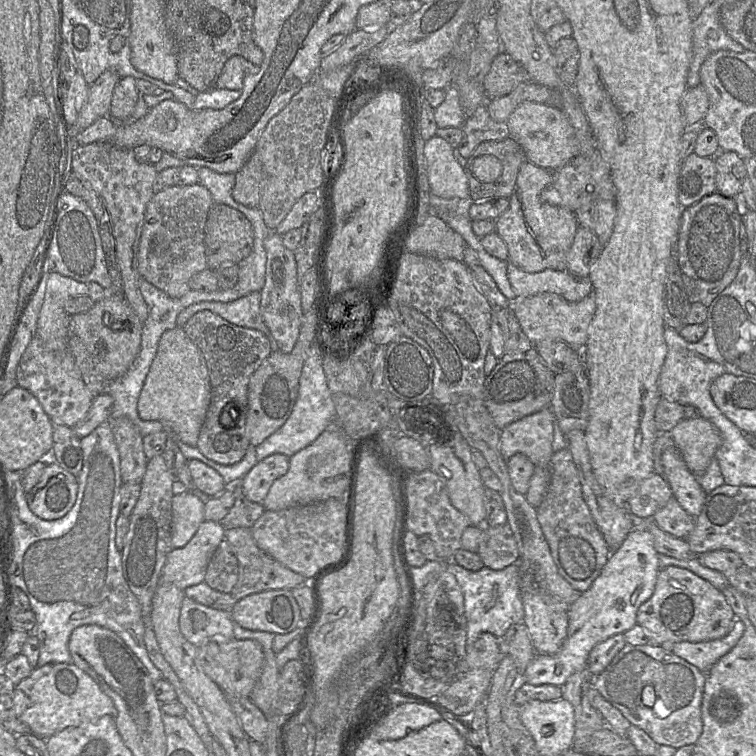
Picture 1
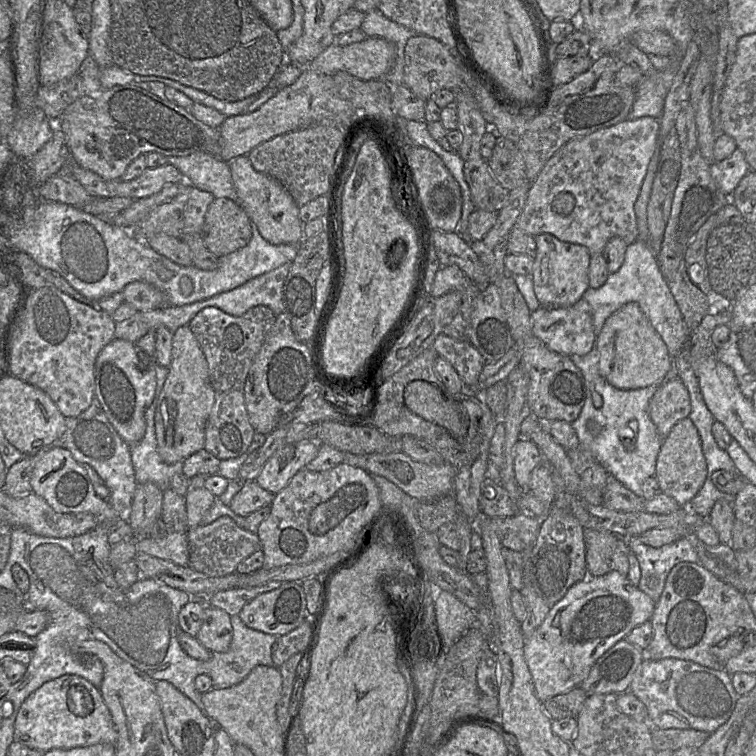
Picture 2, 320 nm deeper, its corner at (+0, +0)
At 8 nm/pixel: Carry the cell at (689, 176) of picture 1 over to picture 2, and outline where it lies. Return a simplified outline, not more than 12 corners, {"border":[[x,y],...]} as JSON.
{"border":[[738,148],[710,163],[712,178],[731,195],[750,170]]}

